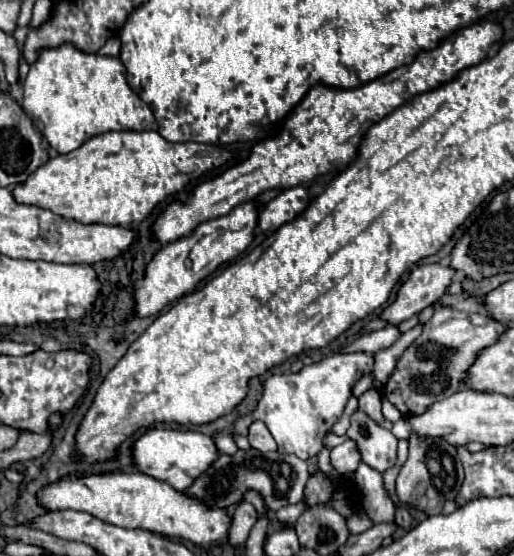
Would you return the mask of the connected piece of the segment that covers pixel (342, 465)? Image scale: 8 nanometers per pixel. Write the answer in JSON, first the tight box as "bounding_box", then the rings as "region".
{"bounding_box":[330,438,360,476],"region":[[[346,438],[346,442],[342,442],[340,446],[332,448],[332,452],[330,452],[330,464],[342,476],[352,474],[358,468],[358,464],[360,464],[360,452],[358,452],[356,444]]]}

